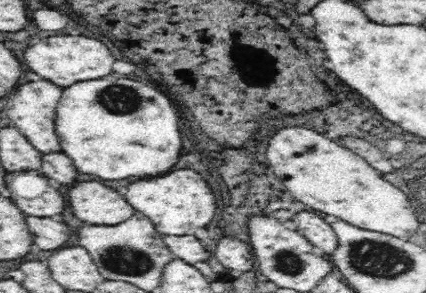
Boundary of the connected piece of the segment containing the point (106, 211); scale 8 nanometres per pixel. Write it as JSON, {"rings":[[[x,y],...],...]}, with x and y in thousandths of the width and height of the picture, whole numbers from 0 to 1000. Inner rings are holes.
{"rings":[[[230,621],[178,628],[160,655],[160,696],[183,751],[230,771],[277,771],[315,737],[310,703],[282,662]]]}

